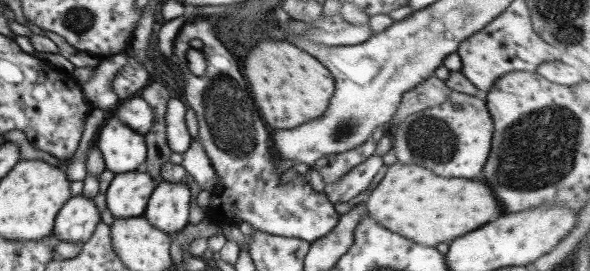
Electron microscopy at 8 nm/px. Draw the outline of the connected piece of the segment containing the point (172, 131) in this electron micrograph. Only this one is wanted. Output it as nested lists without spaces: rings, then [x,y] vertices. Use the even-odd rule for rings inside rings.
[[[170,96],[164,101],[165,111],[165,134],[168,147],[179,154],[185,152],[192,143],[192,137],[185,128],[186,105],[180,97]]]

